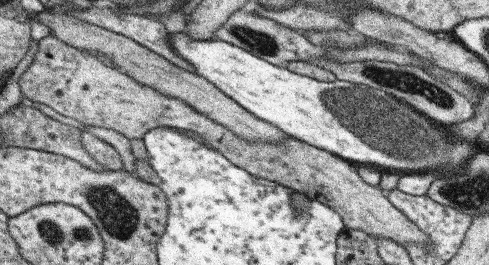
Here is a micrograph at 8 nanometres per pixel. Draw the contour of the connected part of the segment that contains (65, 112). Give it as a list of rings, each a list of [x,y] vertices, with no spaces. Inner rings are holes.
[[[47,35],[47,37],[43,37],[39,41],[37,53],[33,57],[33,63],[21,75],[19,87],[21,87],[23,97],[27,97],[31,103],[47,105],[47,107],[55,109],[57,113],[61,113],[63,117],[73,119],[73,121],[77,121],[77,123],[81,123],[85,127],[103,127],[103,129],[117,131],[117,133],[121,133],[127,139],[141,139],[153,127],[171,127],[171,129],[193,131],[211,149],[215,149],[223,157],[227,157],[233,165],[239,165],[241,169],[247,167],[247,171],[251,171],[251,175],[259,175],[261,179],[275,179],[275,183],[285,185],[291,191],[309,197],[311,201],[321,201],[323,205],[329,205],[331,209],[335,209],[341,215],[343,225],[347,229],[359,229],[359,231],[363,231],[365,235],[371,235],[371,237],[383,237],[383,239],[387,237],[387,239],[391,239],[395,243],[427,243],[429,241],[427,235],[415,223],[411,223],[387,199],[387,195],[379,187],[373,187],[367,181],[363,181],[359,177],[359,173],[355,171],[355,167],[349,161],[345,161],[345,159],[341,159],[337,155],[331,155],[327,151],[321,151],[321,149],[317,149],[317,147],[313,147],[309,143],[291,139],[291,137],[281,137],[281,139],[275,139],[275,141],[259,141],[259,139],[251,141],[251,139],[243,139],[237,133],[233,133],[231,129],[227,129],[223,125],[217,125],[215,121],[211,121],[211,117],[205,117],[203,113],[199,113],[197,109],[193,109],[191,105],[187,105],[185,101],[175,99],[171,95],[163,95],[163,93],[159,93],[153,87],[141,85],[139,81],[135,81],[129,75],[125,75],[121,69],[107,67],[107,65],[99,63],[97,57],[93,57],[89,53],[83,53],[77,47],[71,47],[71,45],[63,43],[63,41],[59,41],[57,37]],[[255,161],[261,161],[263,167],[255,167]]]

